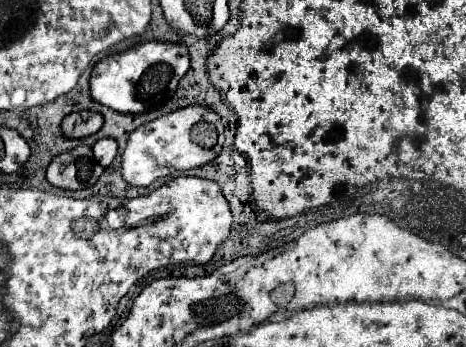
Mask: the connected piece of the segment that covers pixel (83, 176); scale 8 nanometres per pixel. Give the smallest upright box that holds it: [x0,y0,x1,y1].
[47,144,101,190]

